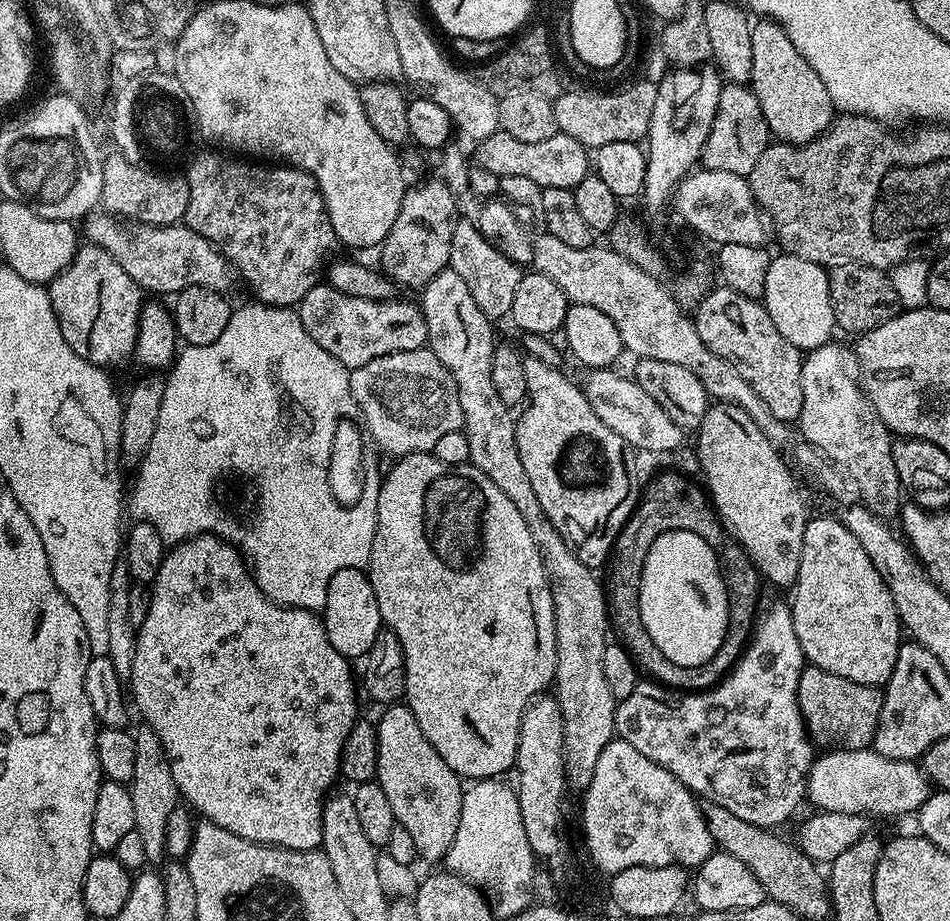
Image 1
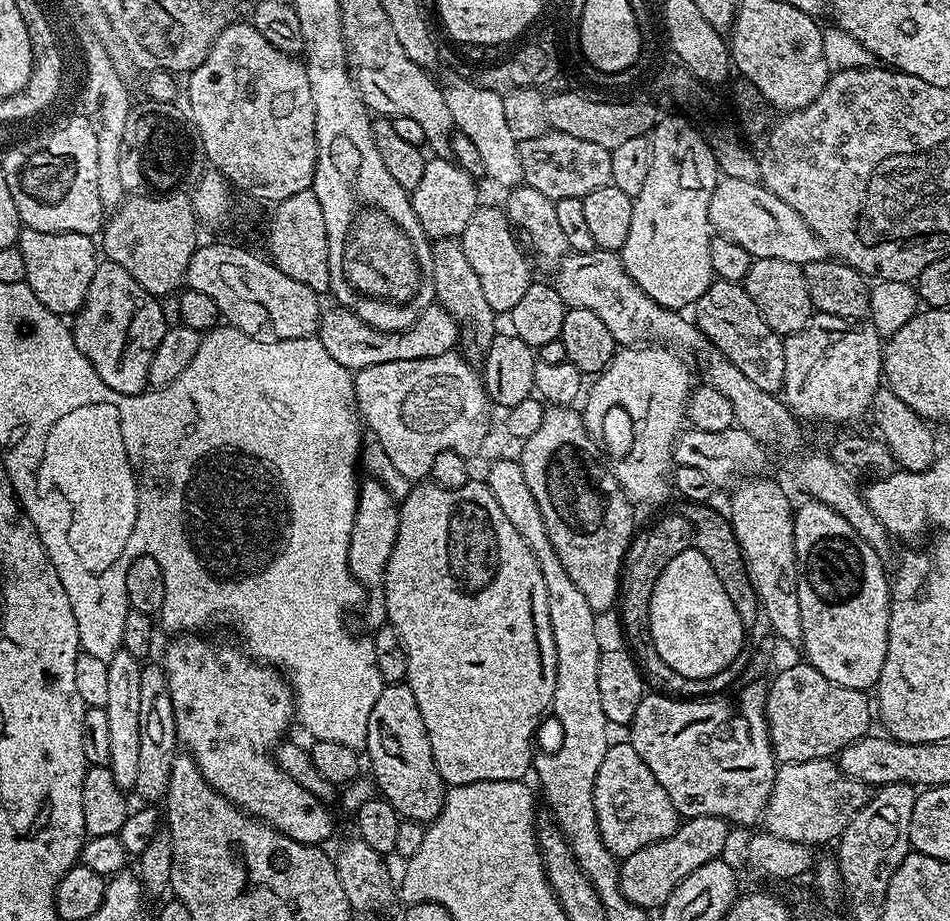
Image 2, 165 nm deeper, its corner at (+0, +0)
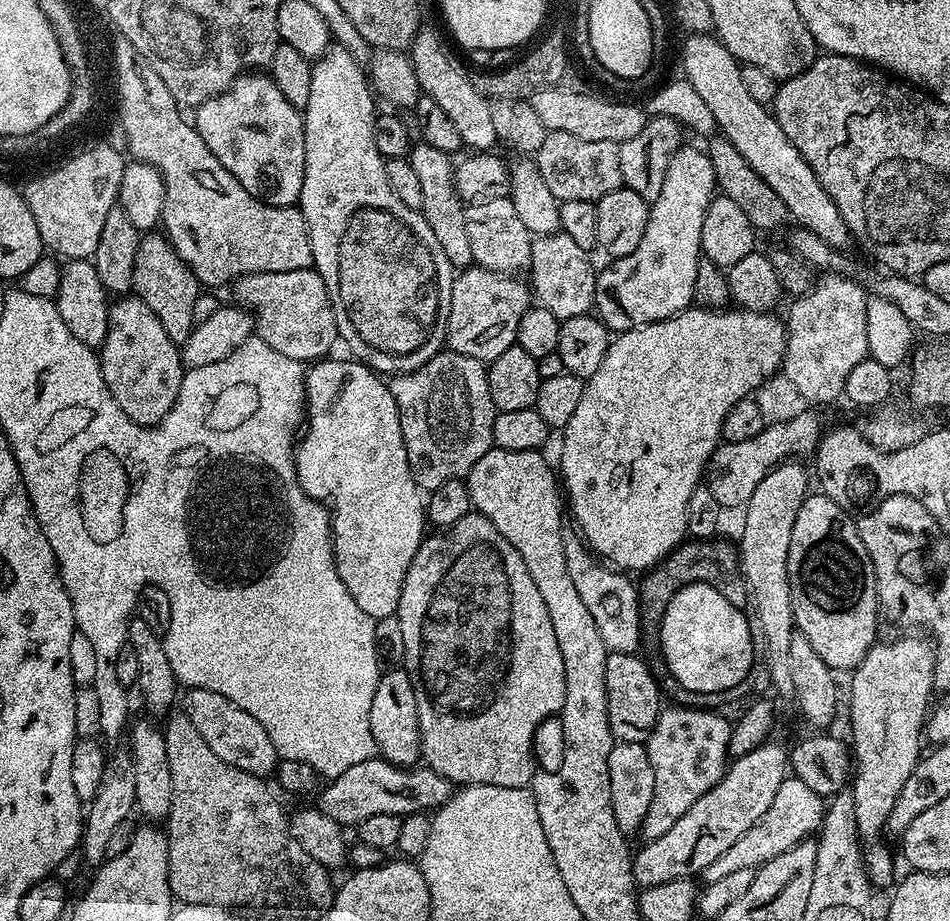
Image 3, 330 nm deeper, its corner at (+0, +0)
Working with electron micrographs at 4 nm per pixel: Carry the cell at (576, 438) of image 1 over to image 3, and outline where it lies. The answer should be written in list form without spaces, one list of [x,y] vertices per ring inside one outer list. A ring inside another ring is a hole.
[[[576,534],[565,535],[564,549],[566,550],[566,570],[570,570],[570,579],[578,590],[578,598],[582,598],[586,610],[590,610],[590,618],[594,618],[594,626],[598,626],[598,634],[602,634],[602,642],[609,652],[637,651],[636,647],[642,644],[642,629],[640,626],[640,606],[642,597],[635,583],[627,580],[629,577],[623,571],[609,566],[601,557],[597,556],[583,539]]]

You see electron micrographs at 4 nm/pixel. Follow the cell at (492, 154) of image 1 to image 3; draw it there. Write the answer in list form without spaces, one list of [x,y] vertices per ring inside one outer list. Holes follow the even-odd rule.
[[[549,132],[546,142],[534,153],[538,174],[546,182],[546,190],[554,194],[556,200],[590,200],[598,201],[606,194],[618,190],[624,183],[621,163],[619,162],[620,145],[614,142],[586,142],[586,138],[574,138],[574,134]]]

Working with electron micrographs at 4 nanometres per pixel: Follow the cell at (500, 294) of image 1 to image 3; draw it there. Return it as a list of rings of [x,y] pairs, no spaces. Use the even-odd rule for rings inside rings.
[[[508,196],[490,198],[490,202],[468,204],[465,207],[466,235],[470,242],[472,263],[477,268],[485,268],[491,272],[520,274],[532,263],[532,233],[522,226],[518,214],[514,210],[514,202]]]

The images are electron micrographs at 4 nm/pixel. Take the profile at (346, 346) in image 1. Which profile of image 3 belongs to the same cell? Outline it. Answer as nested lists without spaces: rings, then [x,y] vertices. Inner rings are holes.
[[[475,266],[465,268],[452,281],[447,347],[475,360],[491,362],[517,343],[519,323],[533,304],[531,287],[515,275]]]

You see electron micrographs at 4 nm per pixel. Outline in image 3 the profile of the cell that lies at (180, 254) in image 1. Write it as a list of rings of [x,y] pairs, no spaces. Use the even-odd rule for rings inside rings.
[[[315,267],[302,270],[286,270],[285,272],[255,272],[249,276],[241,276],[235,281],[235,303],[252,313],[254,332],[261,340],[265,340],[278,354],[286,354],[286,358],[294,358],[301,362],[315,362],[327,357],[332,343],[337,343],[338,333],[336,319],[332,309],[332,299],[326,290],[326,282],[316,273]]]

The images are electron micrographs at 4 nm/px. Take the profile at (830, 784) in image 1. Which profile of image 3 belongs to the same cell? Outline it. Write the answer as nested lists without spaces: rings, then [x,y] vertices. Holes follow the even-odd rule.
[[[795,778],[784,779],[782,786],[778,786],[778,794],[774,794],[774,802],[770,802],[770,810],[766,810],[766,814],[762,814],[762,818],[758,818],[758,822],[754,822],[754,826],[750,826],[750,830],[746,830],[746,834],[742,834],[742,838],[738,838],[738,842],[718,858],[718,862],[710,862],[710,866],[706,866],[702,873],[703,883],[719,882],[726,878],[726,874],[734,874],[734,870],[760,868],[770,862],[770,858],[778,858],[778,854],[819,833],[825,807],[825,797],[814,794],[810,786]]]

